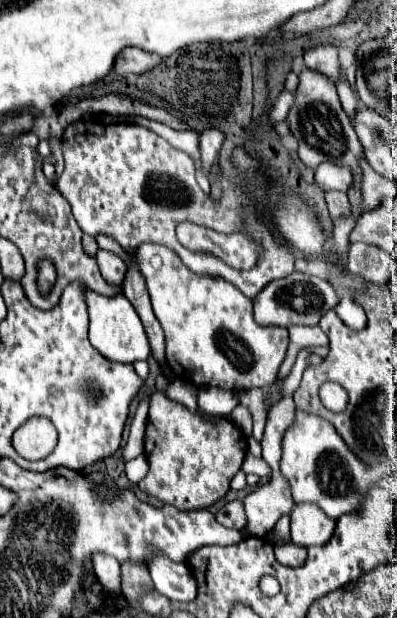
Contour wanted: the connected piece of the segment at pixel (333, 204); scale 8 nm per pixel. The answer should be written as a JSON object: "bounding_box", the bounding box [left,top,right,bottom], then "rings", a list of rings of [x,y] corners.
{"bounding_box":[326,190,348,218],"rings":[[[337,190],[326,192],[326,202],[328,202],[328,210],[332,218],[338,218],[340,214],[348,210],[348,196],[344,192]]]}

